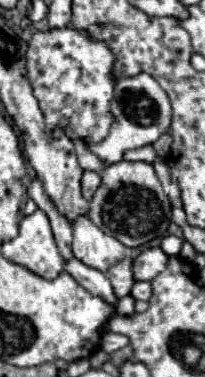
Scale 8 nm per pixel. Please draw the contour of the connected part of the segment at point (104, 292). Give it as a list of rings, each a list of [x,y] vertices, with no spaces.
[[[72,258],[70,262],[66,262],[66,268],[64,268],[64,270],[66,270],[68,274],[72,274],[72,276],[76,278],[76,282],[82,284],[92,296],[98,296],[98,298],[106,300],[108,304],[112,304],[112,306],[114,306],[112,318],[118,316],[118,314],[116,314],[118,298],[116,298],[114,288],[112,288],[112,284],[110,284],[110,280],[108,280],[106,274],[102,274],[102,272],[96,270],[96,268],[90,268],[90,266],[82,264],[82,262],[76,260],[76,258]]]

